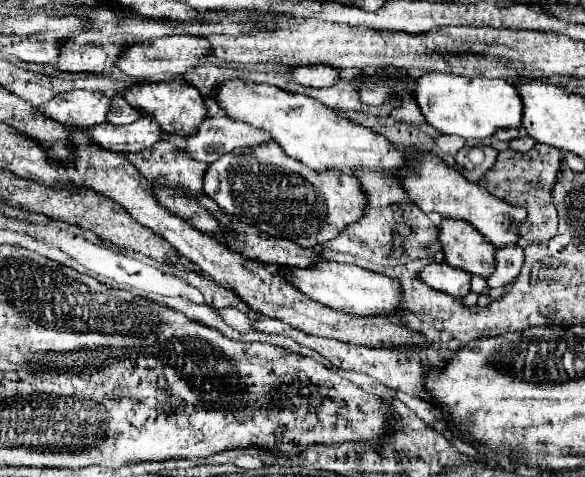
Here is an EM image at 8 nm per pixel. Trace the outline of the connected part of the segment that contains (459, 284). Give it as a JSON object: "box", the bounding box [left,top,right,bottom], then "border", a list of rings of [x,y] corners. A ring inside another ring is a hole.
{"box":[419,262,471,298],"border":[[[431,262],[423,270],[419,270],[419,280],[431,286],[433,290],[445,292],[455,298],[463,298],[469,294],[471,276],[467,276],[463,270],[451,268],[445,262]]]}

